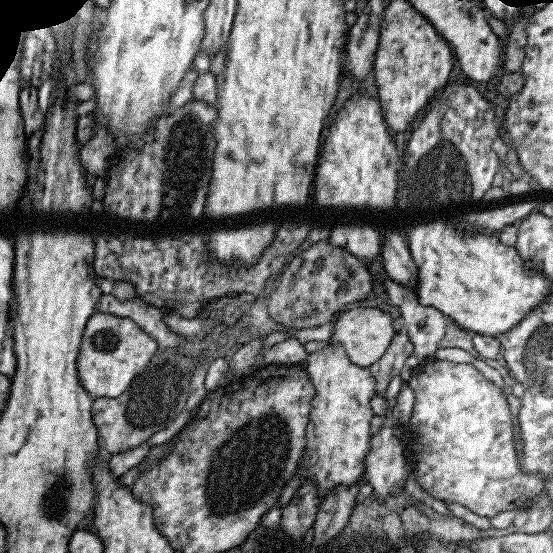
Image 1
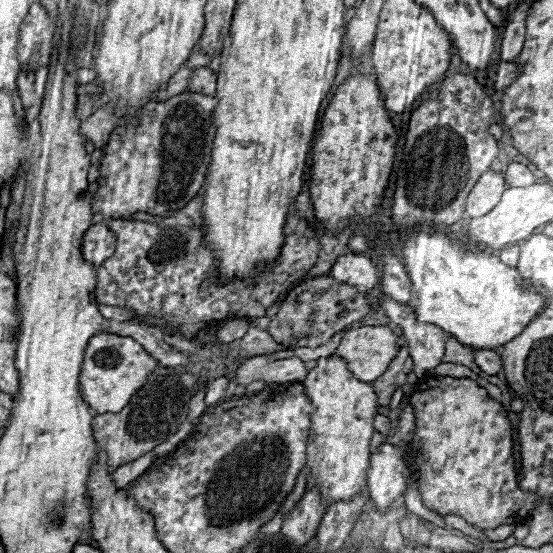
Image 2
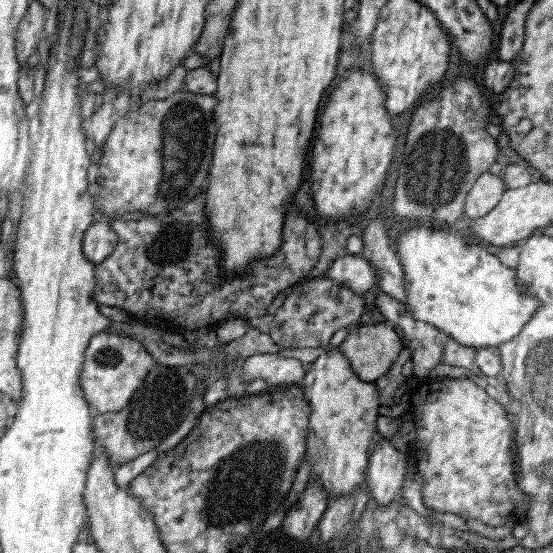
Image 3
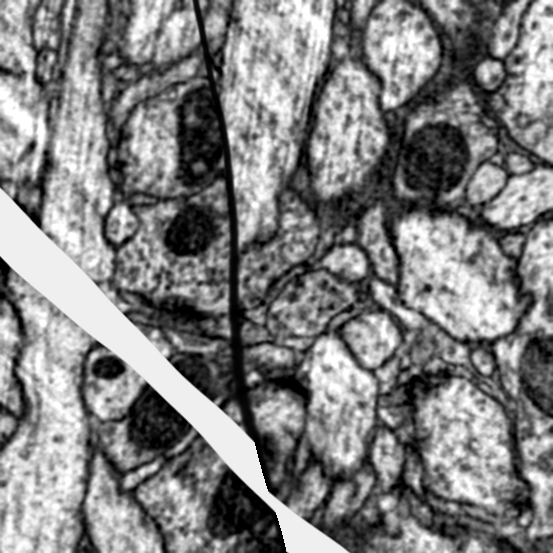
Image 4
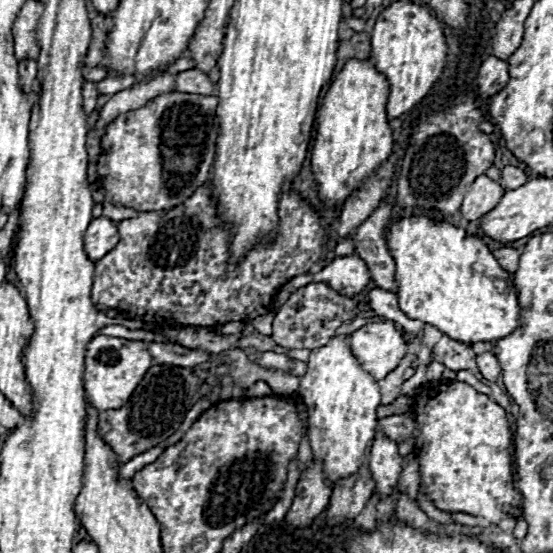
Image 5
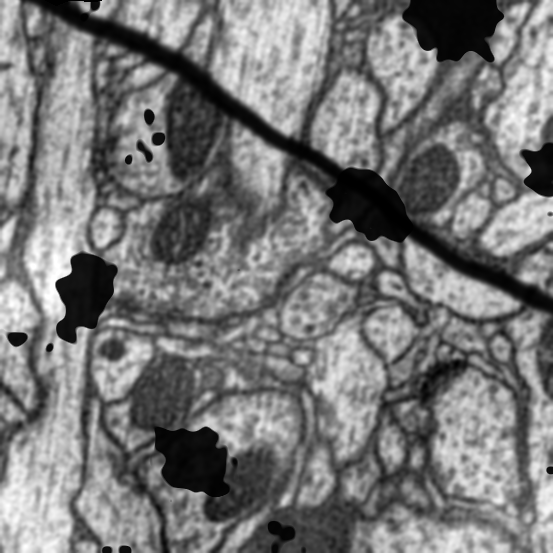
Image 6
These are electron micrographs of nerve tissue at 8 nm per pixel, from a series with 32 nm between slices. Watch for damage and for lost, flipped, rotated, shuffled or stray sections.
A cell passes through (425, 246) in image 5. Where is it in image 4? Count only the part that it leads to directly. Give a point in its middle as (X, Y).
(454, 273)

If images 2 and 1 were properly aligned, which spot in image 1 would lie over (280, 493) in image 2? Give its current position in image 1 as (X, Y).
(279, 479)

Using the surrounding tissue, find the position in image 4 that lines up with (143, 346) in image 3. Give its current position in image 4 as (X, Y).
(163, 334)

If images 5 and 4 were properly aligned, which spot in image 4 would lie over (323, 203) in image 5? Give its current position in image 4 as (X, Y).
(320, 194)

